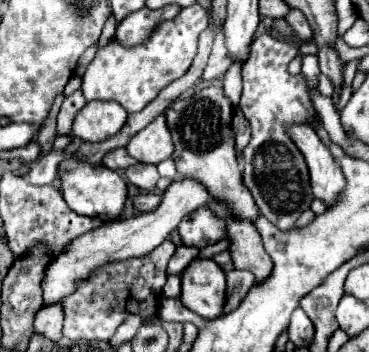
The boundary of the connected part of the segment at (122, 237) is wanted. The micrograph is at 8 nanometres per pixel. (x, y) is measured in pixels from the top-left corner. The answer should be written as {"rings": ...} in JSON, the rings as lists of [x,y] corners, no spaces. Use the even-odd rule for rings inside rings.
{"rings":[[[182,178],[172,182],[166,192],[164,192],[164,200],[160,202],[160,206],[152,212],[134,216],[134,218],[126,218],[126,220],[118,220],[118,222],[108,222],[92,232],[86,232],[82,236],[78,236],[76,240],[72,240],[68,244],[68,248],[56,256],[46,272],[44,272],[44,280],[42,280],[42,290],[44,290],[44,306],[54,304],[56,300],[62,300],[64,296],[72,294],[76,290],[76,282],[80,278],[86,278],[94,268],[100,268],[108,262],[114,260],[126,260],[132,256],[144,256],[150,250],[154,250],[158,244],[162,244],[168,234],[178,227],[180,220],[184,216],[188,216],[190,212],[194,212],[200,206],[210,204],[210,194],[206,192],[206,188],[192,180],[192,178]]]}

